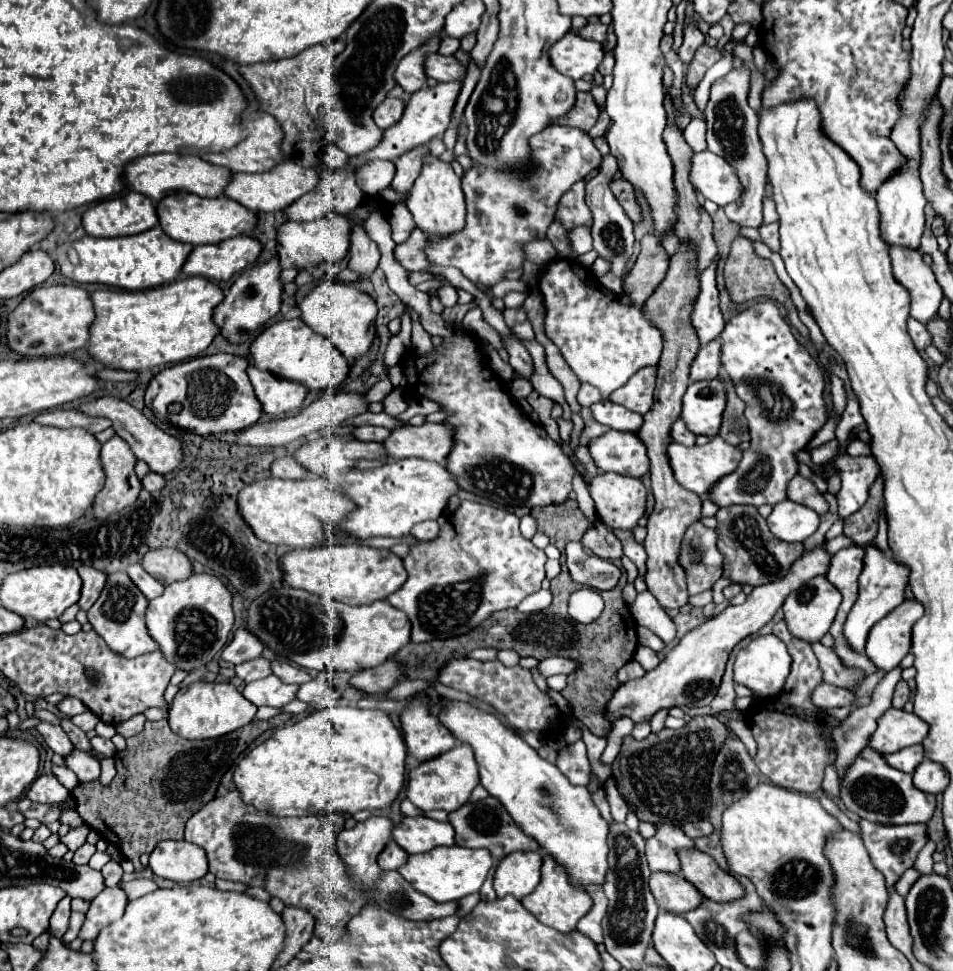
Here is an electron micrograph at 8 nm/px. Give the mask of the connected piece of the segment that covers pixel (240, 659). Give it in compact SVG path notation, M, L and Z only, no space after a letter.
M241 627L241 629L235 631L233 641L223 649L221 657L223 657L225 661L233 663L233 665L239 665L239 663L245 663L245 661L251 661L251 659L261 657L263 649L265 649L263 643L261 643L255 635L247 633L247 631Z

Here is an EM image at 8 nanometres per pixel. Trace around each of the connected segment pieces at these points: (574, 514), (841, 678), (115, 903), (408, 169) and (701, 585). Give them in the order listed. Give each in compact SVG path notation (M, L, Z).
M567 499L563 505L533 507L531 515L537 521L537 529L545 533L551 543L557 543L561 555L565 555L565 543L579 541L587 529L587 519L579 511L577 501Z
M815 643L811 647L813 647L813 651L819 659L825 683L831 683L831 685L837 685L837 687L843 687L843 689L853 689L853 687L857 687L865 681L863 669L845 665L841 661L841 657L837 657L833 647L825 647L821 643Z
M111 887L111 889L105 889L95 901L91 901L91 909L87 913L87 919L81 927L81 933L79 937L81 939L95 939L97 933L117 921L123 911L125 911L125 905L127 905L127 893L121 889L121 887Z
M427 147L421 149L411 149L409 153L405 153L405 157L399 157L395 161L397 165L397 173L395 179L391 183L391 187L399 193L405 193L411 189L413 181L417 179L417 175L421 173L421 157L425 157L425 153L429 153Z
M695 521L681 539L679 565L687 573L689 597L699 595L715 585L723 577L723 559L717 549L717 531Z

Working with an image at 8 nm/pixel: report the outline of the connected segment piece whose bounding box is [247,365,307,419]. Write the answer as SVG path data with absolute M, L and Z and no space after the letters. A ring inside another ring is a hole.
M249 367L249 379L253 383L255 395L263 405L263 413L271 419L287 417L301 409L307 389L299 383L285 381L273 373L259 371L257 367Z

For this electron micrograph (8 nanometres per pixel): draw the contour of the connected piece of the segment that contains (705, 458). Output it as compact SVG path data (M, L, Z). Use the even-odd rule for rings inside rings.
M711 437L711 441L703 447L699 447L699 445L685 447L679 443L671 443L667 449L667 455L669 455L673 475L679 481L679 485L697 493L699 497L709 497L709 489L713 489L713 485L717 485L717 481L721 481L721 477L733 473L733 469L741 461L741 451L737 447L725 443L721 437Z

